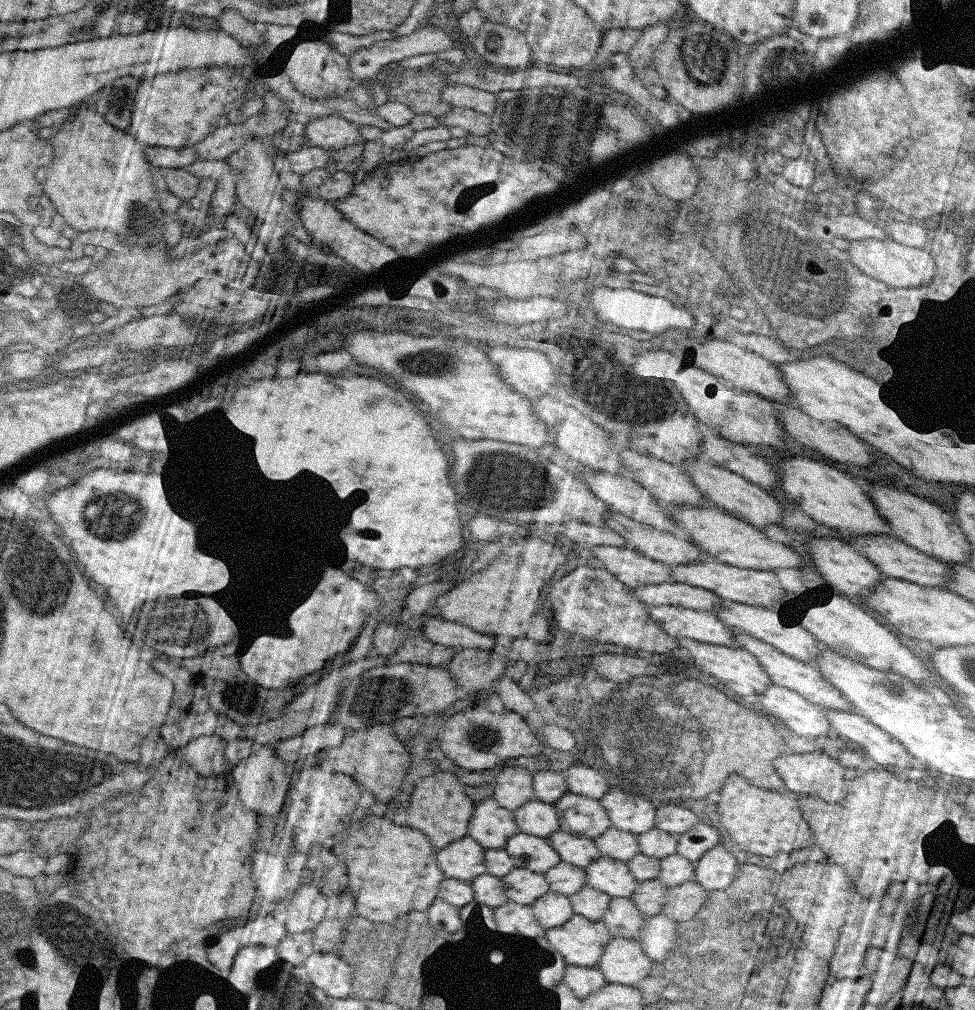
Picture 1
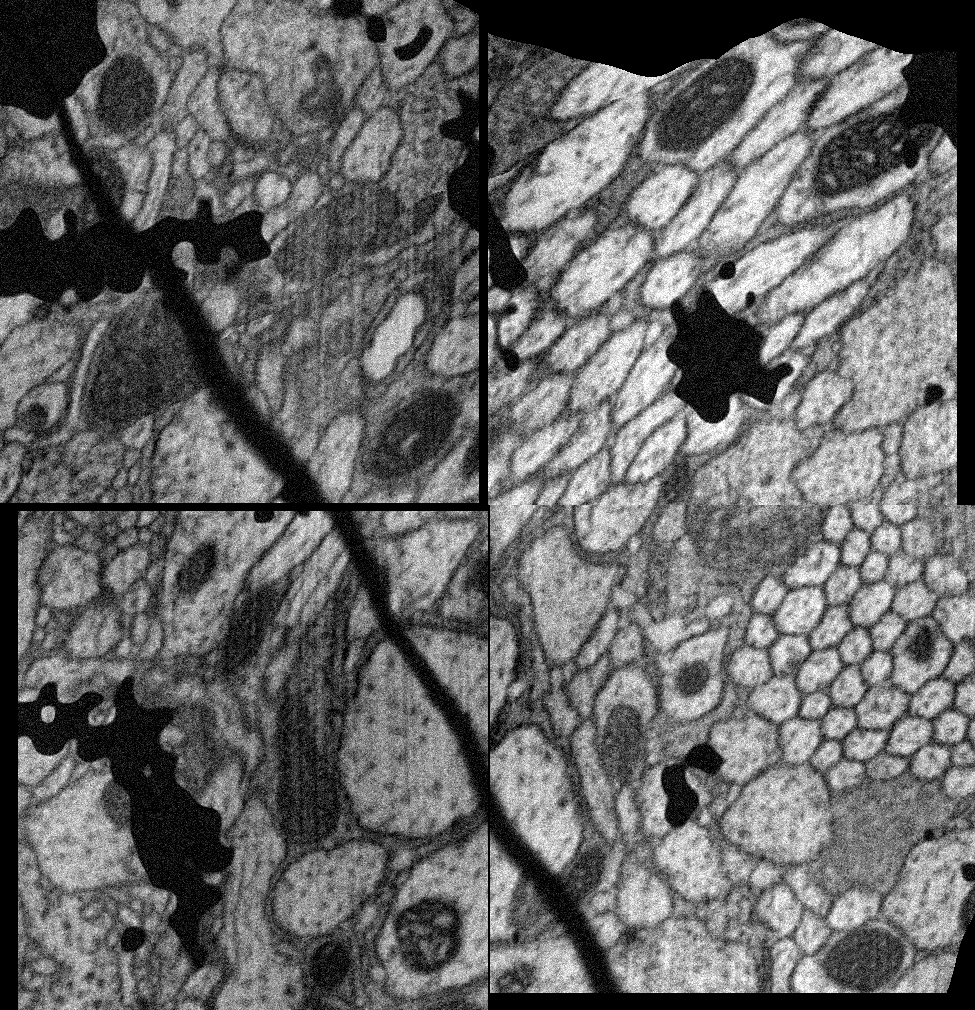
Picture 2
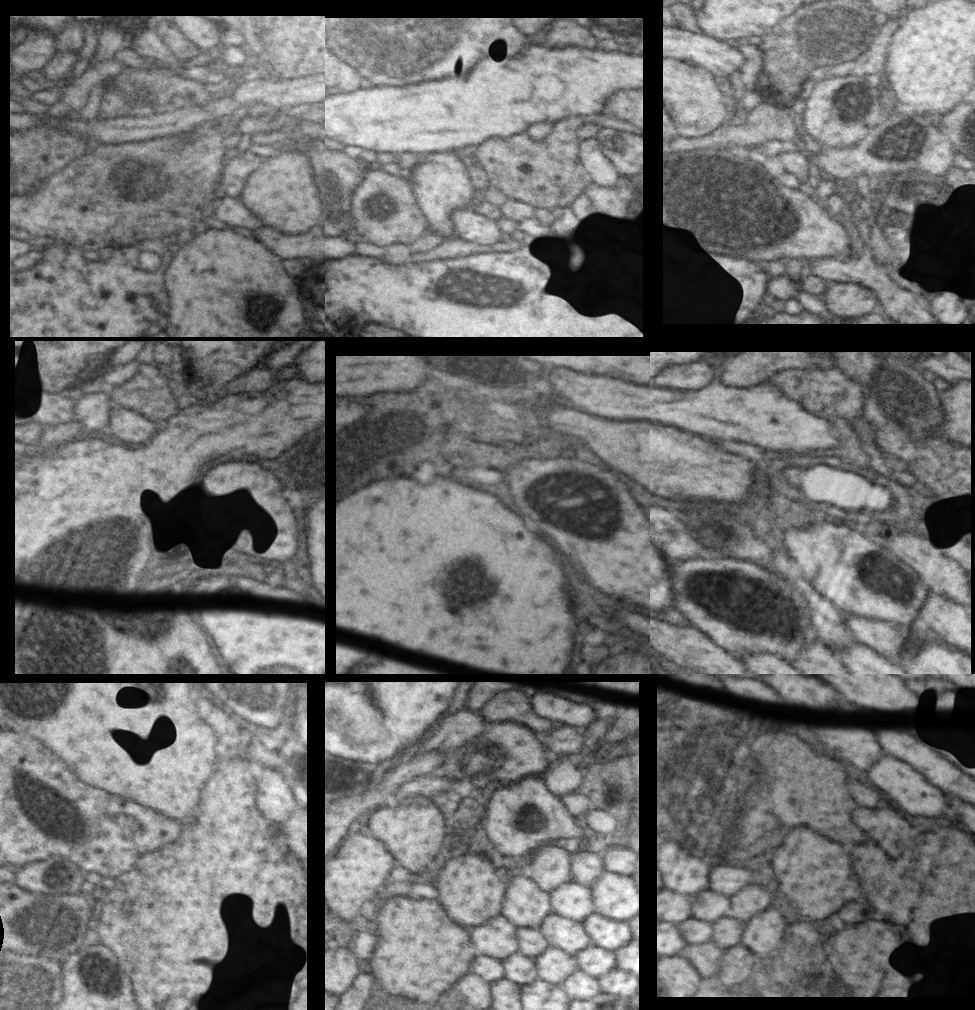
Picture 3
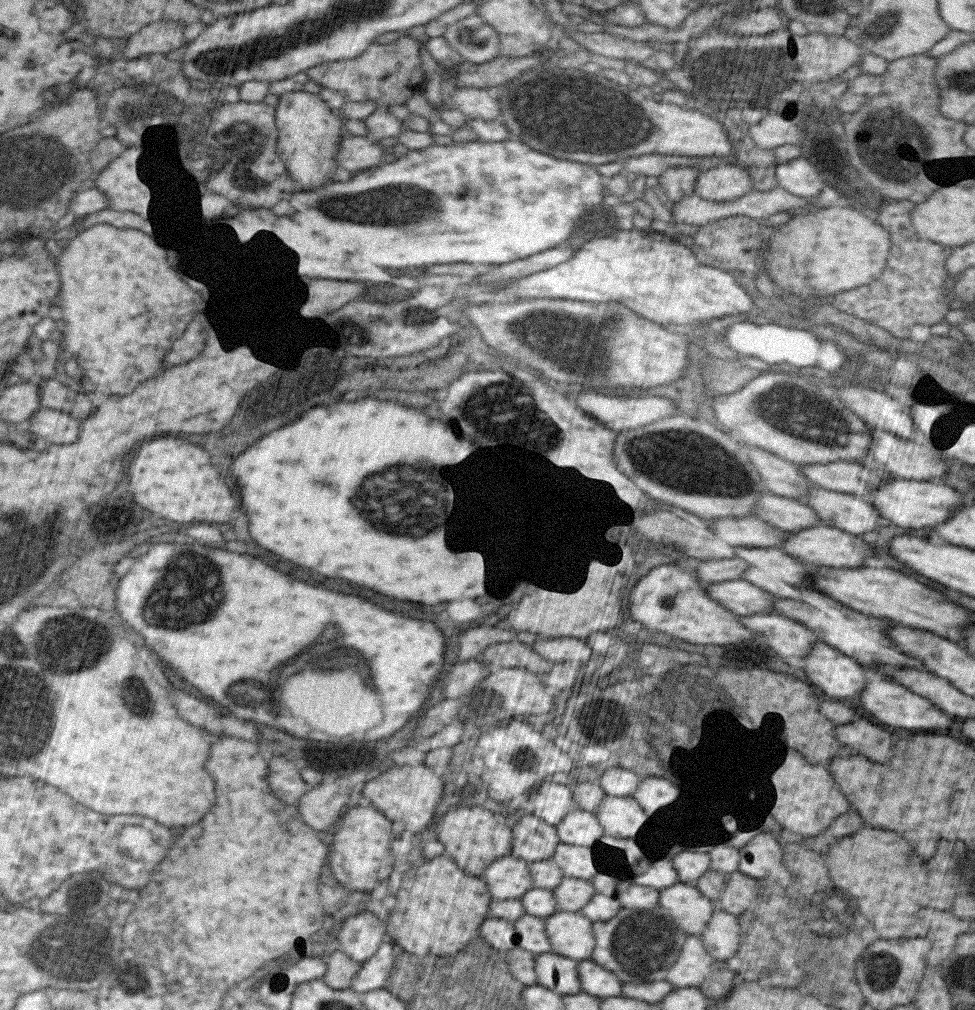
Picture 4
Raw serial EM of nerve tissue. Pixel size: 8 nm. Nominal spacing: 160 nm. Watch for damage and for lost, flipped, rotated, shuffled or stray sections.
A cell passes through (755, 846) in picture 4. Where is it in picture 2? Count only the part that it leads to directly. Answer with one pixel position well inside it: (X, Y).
(900, 506)

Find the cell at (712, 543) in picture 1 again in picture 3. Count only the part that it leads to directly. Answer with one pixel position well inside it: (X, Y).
(872, 686)

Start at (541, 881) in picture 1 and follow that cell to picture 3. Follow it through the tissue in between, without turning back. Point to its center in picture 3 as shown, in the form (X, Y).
(553, 966)

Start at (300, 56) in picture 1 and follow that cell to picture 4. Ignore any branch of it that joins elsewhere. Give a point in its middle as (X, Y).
(309, 135)

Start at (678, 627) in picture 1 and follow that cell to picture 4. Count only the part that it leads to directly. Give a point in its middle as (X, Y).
(789, 639)

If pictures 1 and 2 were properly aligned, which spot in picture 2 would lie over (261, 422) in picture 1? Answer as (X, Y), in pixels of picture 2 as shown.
(383, 780)

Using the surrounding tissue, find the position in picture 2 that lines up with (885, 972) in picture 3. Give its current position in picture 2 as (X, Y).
(947, 430)

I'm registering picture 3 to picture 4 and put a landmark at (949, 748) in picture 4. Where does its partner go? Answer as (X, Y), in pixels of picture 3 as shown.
(967, 844)

